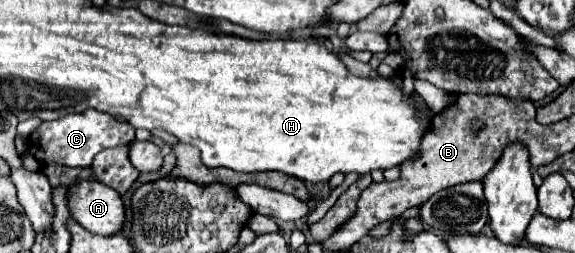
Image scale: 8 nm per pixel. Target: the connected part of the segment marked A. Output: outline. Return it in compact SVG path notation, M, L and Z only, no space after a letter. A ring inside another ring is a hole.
M81 180L77 186L69 186L69 210L71 216L89 232L101 236L121 234L125 228L125 206L113 188Z

